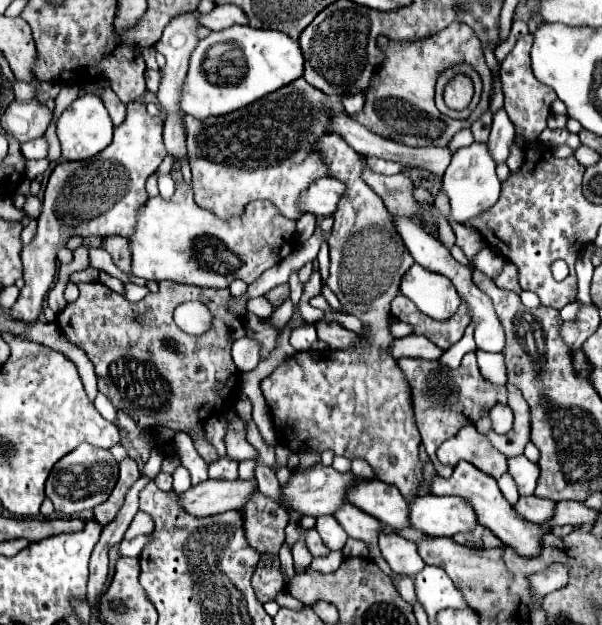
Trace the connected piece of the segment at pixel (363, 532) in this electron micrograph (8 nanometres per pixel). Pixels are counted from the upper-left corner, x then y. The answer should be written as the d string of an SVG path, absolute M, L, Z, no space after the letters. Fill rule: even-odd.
M352 504L342 506L342 508L334 514L334 518L340 522L340 526L346 530L348 536L366 542L366 546L368 546L369 550L369 557L376 562L383 572L386 572L391 578L400 576L392 572L390 566L388 566L388 563L380 553L378 534L380 534L380 530L382 530L384 526L382 526L382 522L380 522L378 518L366 514L364 510L360 510L360 508L352 506Z

